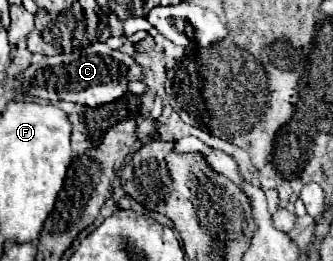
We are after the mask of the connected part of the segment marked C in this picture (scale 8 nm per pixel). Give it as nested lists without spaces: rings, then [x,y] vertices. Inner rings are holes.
[[[96,43],[90,45],[88,49],[76,49],[70,55],[64,53],[54,57],[34,55],[32,63],[22,71],[18,95],[46,101],[70,101],[86,107],[100,107],[120,99],[128,91],[128,83],[132,79],[142,81],[144,75],[146,69],[138,65],[134,57],[122,51],[112,51],[106,43]]]

